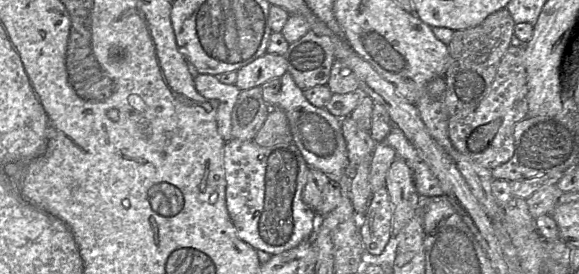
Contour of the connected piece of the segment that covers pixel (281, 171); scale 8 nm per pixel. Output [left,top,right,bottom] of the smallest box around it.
[226,140,320,256]

